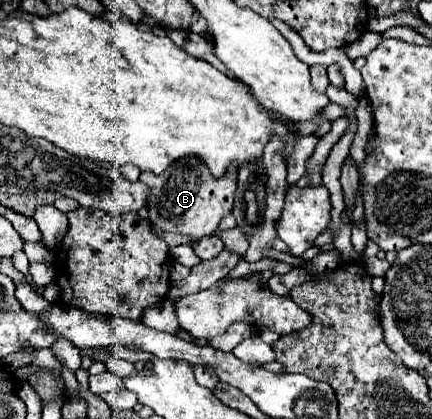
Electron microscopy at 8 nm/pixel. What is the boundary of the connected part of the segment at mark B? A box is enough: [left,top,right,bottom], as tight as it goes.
[141,156,237,240]

